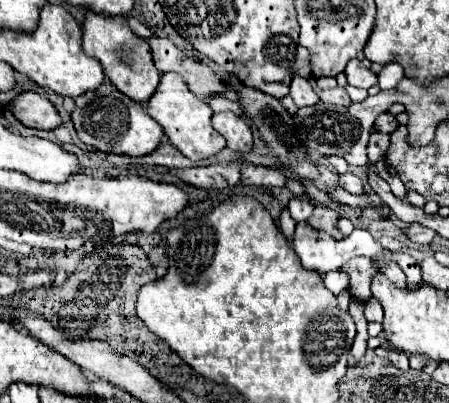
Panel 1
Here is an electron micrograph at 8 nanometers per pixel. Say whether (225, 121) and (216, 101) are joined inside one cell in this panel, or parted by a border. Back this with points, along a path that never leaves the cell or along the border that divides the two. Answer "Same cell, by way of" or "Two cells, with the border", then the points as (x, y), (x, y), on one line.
Two cells, with the border (214, 113), (231, 111), (234, 112), (237, 116), (245, 118)

